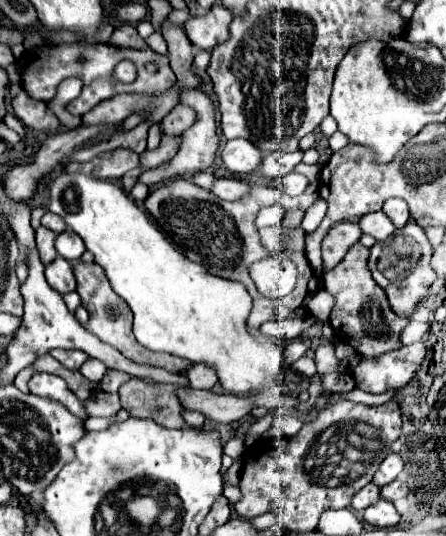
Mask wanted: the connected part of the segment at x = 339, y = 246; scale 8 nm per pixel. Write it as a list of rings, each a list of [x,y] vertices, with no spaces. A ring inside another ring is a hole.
[[[341,223],[329,229],[329,233],[323,239],[321,245],[321,257],[323,257],[323,273],[327,273],[329,269],[337,267],[339,261],[345,257],[345,253],[349,251],[351,245],[355,245],[361,237],[361,229],[357,223]]]

